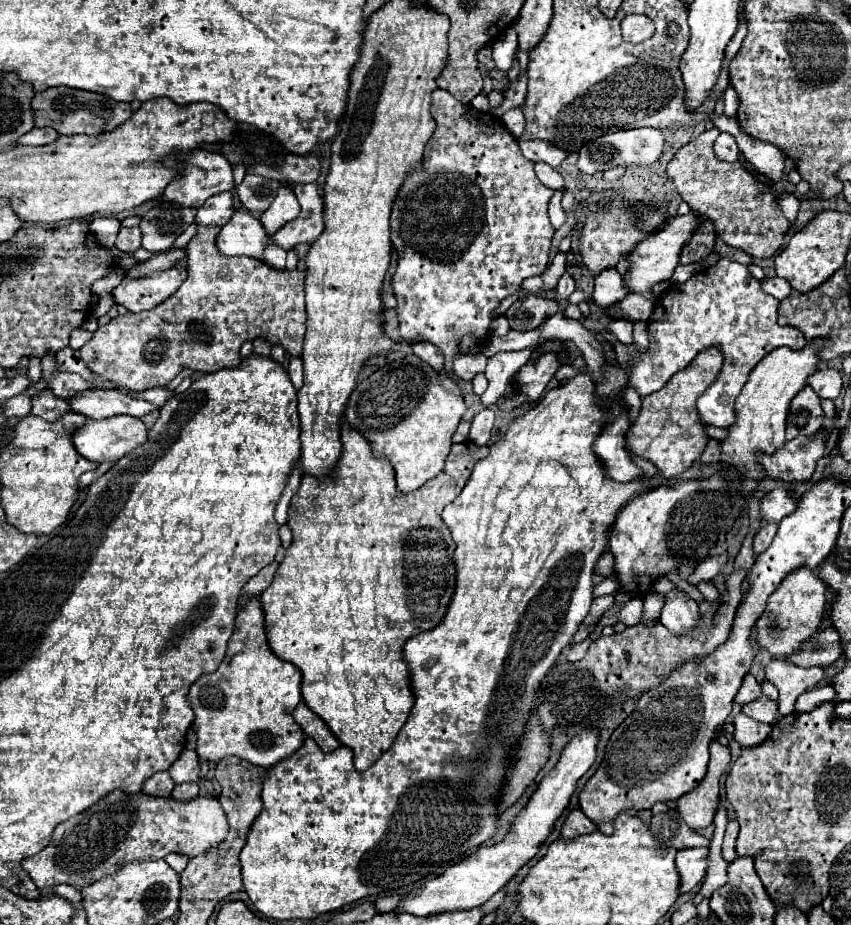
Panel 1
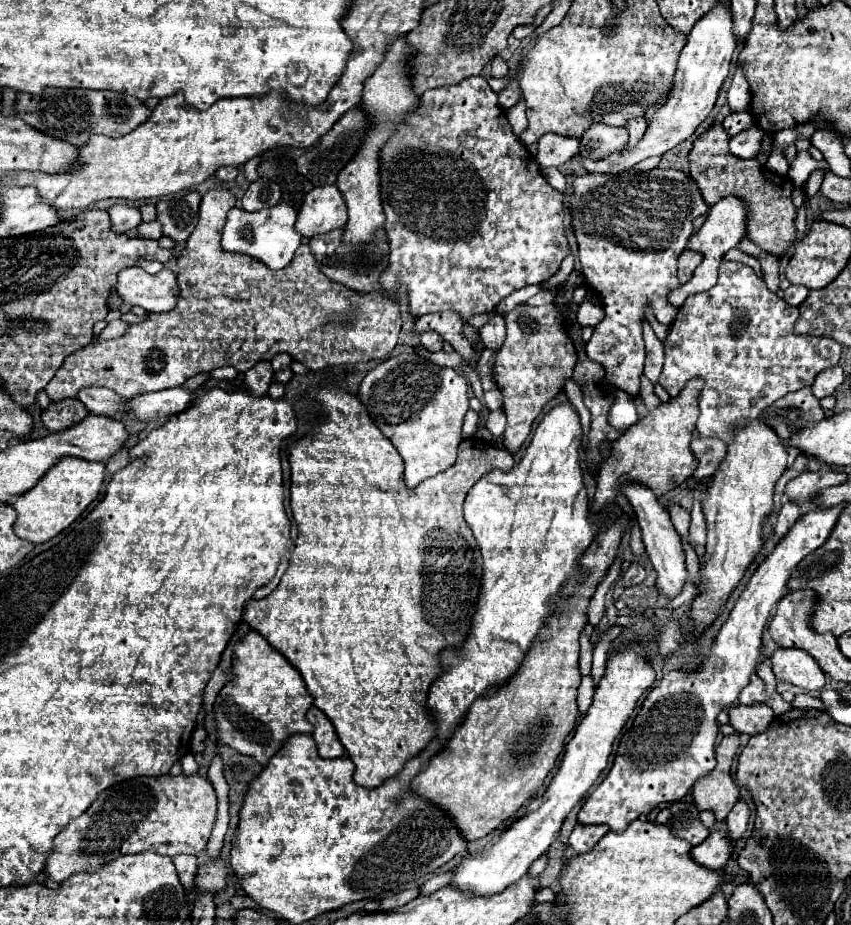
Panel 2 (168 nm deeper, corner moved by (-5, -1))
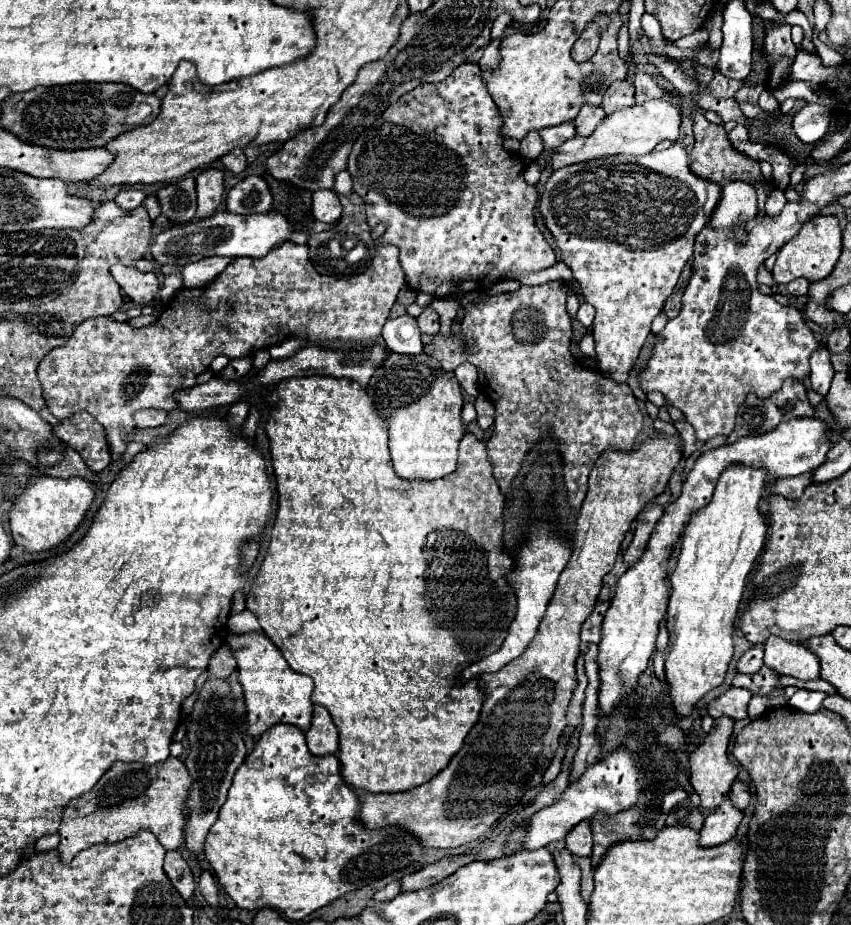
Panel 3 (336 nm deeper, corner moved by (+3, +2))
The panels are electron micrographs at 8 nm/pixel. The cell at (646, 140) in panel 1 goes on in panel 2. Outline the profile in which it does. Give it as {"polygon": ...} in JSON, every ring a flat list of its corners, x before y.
{"polygon":[[605,123,591,125,581,137,581,155,591,159,603,159,603,155,611,155,625,147,629,141,629,133,625,127,609,127]]}

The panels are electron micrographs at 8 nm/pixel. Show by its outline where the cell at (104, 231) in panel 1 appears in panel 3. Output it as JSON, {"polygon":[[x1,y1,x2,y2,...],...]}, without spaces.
{"polygon":[[123,190,115,198,117,206,125,208,125,210,135,210,137,206,141,206,143,200,145,200,145,194,141,190]]}

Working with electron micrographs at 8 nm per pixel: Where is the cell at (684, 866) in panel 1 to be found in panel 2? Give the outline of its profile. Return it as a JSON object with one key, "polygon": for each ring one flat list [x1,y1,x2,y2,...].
{"polygon":[[711,831,711,835,697,847,691,849,691,857,697,863,703,863,703,867,711,869,723,869,729,857,733,855,735,843,725,835,723,831]]}

